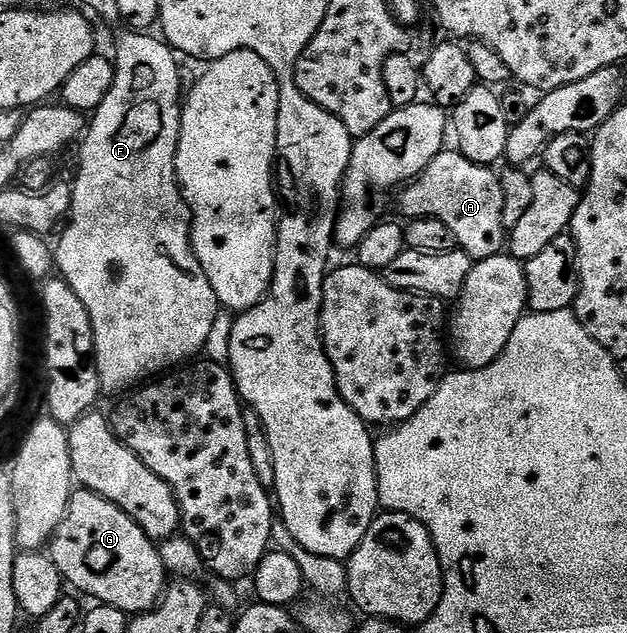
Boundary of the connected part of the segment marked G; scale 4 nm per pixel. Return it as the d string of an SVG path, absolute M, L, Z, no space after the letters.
M73 490L68 512L50 540L50 554L69 588L77 587L78 590L93 595L97 604L123 611L129 617L151 611L160 602L166 590L166 572L159 546L130 516L122 513L118 505L106 501L106 497L98 497L98 493L93 491Z

